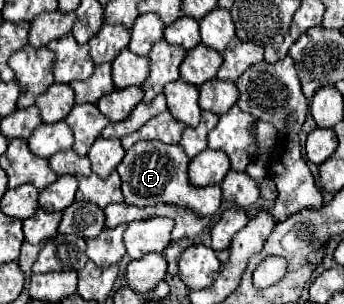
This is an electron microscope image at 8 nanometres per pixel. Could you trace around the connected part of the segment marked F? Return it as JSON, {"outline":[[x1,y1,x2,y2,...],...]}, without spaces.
{"outline":[[139,141,125,153,125,159,117,165,121,175,121,189,125,195,125,203,133,203,137,207,157,205,157,203,175,203,179,207,193,209,201,217,211,217,221,203,221,187,193,187,187,179,189,157,181,145,167,145,163,141]]}

